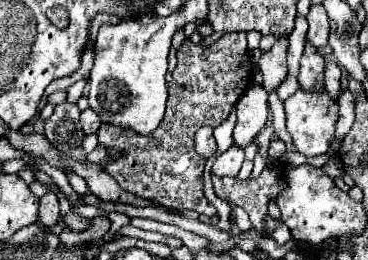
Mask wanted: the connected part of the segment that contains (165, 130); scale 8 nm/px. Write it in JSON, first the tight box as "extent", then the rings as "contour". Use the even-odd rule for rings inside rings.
{"extent":[97,33,253,217],"contour":[[[227,33],[219,41],[215,41],[211,47],[201,47],[201,45],[195,45],[189,39],[185,39],[181,43],[181,47],[177,49],[177,65],[179,67],[175,67],[175,71],[169,73],[169,77],[167,77],[169,79],[167,111],[165,111],[161,125],[157,127],[157,131],[153,135],[149,135],[147,139],[141,141],[141,135],[131,129],[123,129],[123,127],[109,125],[109,123],[101,125],[101,129],[97,133],[99,145],[105,145],[111,153],[109,163],[103,169],[111,177],[115,177],[115,181],[121,185],[121,189],[125,189],[129,193],[157,201],[171,209],[193,209],[199,215],[215,217],[217,209],[207,201],[207,197],[203,193],[205,159],[197,157],[197,153],[193,149],[193,137],[195,137],[195,131],[203,125],[209,125],[209,127],[221,125],[233,111],[233,105],[239,101],[239,97],[251,85],[253,65],[251,65],[251,57],[247,51],[247,35],[245,33]]]}

